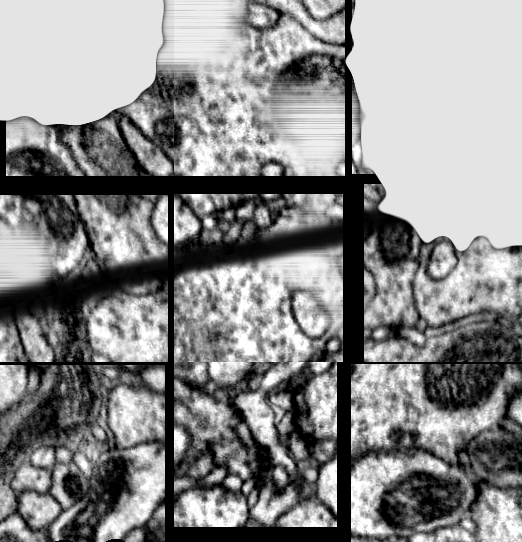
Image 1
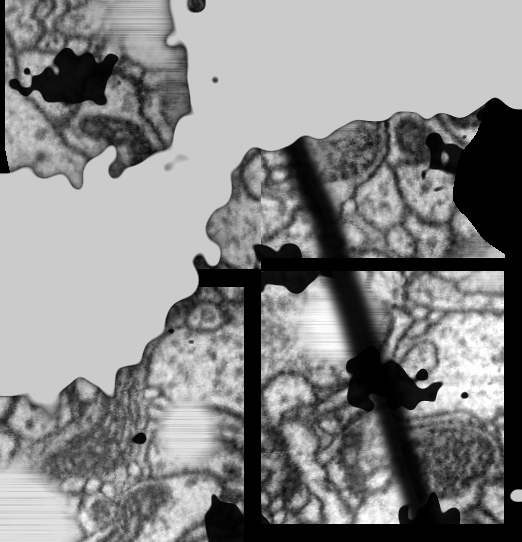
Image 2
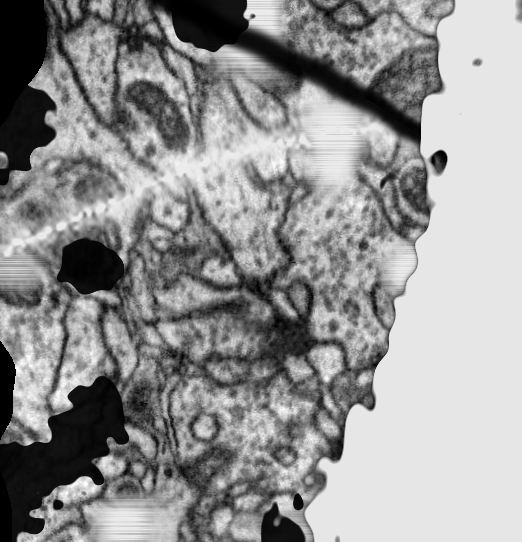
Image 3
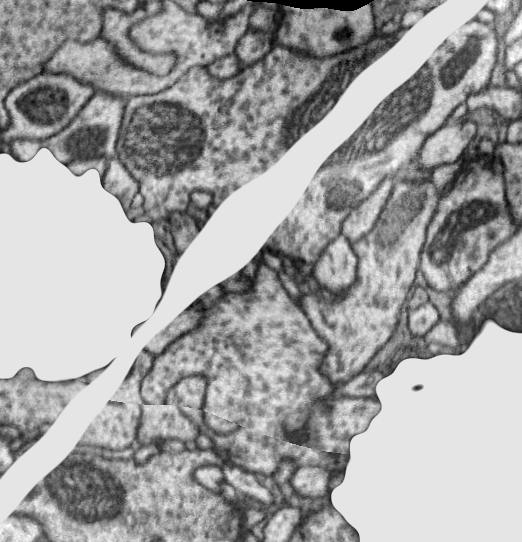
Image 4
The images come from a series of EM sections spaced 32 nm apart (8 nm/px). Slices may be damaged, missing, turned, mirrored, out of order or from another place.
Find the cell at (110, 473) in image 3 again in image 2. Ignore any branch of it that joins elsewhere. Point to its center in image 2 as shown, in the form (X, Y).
(69, 485)

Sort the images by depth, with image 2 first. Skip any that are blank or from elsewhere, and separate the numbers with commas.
2, 1, 4, 3

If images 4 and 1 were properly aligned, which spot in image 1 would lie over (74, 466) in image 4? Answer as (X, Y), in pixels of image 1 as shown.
(487, 339)

